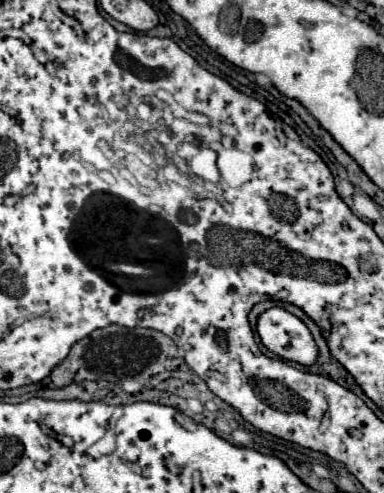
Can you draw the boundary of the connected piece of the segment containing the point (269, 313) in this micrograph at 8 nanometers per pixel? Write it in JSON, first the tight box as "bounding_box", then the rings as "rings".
{"bounding_box":[257,307,317,365],"rings":[[[271,307],[257,319],[261,343],[281,359],[311,365],[317,359],[317,345],[301,319],[283,307]]]}

